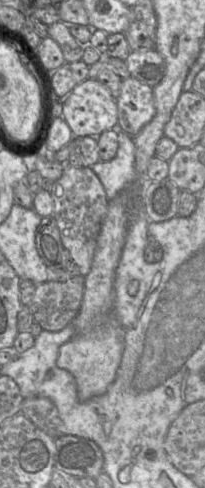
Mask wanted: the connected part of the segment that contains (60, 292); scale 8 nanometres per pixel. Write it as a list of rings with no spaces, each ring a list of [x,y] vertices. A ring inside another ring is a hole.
[[[80,274],[67,281],[37,284],[30,304],[25,306],[43,330],[60,331],[77,315],[84,286],[85,276]]]

